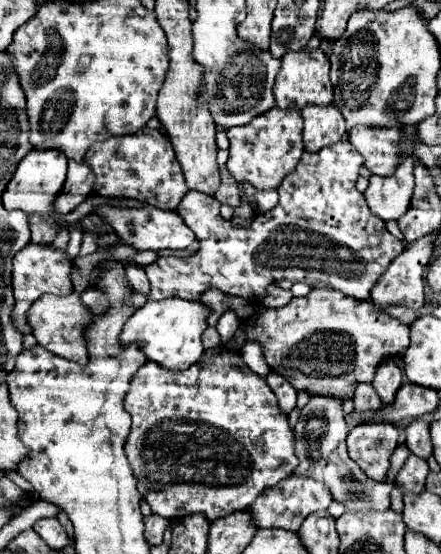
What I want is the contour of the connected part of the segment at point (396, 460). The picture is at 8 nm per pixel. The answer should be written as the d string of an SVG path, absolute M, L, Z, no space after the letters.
M406 444L398 445L398 447L395 449L395 451L393 452L390 458L391 466L390 466L390 470L388 474L389 477L386 478L384 483L386 484L394 483L399 470L402 468L405 460L407 459L409 455L410 455L410 451L408 447L406 446Z

